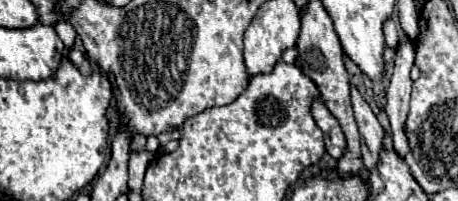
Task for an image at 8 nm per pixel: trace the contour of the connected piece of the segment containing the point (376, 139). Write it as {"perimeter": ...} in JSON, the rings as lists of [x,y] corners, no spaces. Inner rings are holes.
{"perimeter":[[[357,88],[351,90],[351,102],[353,102],[355,120],[357,120],[357,126],[359,126],[363,164],[365,164],[365,170],[371,172],[379,164],[379,154],[383,150],[385,132],[383,132],[377,116],[371,112],[367,102],[363,100],[363,96],[357,92]]]}

